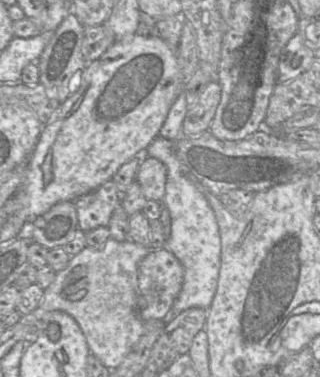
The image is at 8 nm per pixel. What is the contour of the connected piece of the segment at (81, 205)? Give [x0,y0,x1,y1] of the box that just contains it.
[75,180,122,232]

